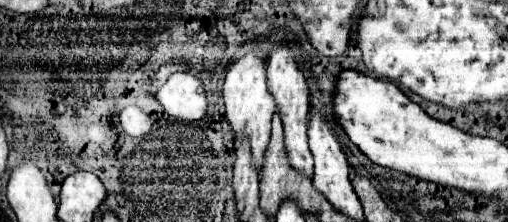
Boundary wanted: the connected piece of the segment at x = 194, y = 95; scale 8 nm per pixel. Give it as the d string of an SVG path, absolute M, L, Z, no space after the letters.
M175 72L157 90L155 98L177 120L201 120L207 114L203 82L187 72Z

